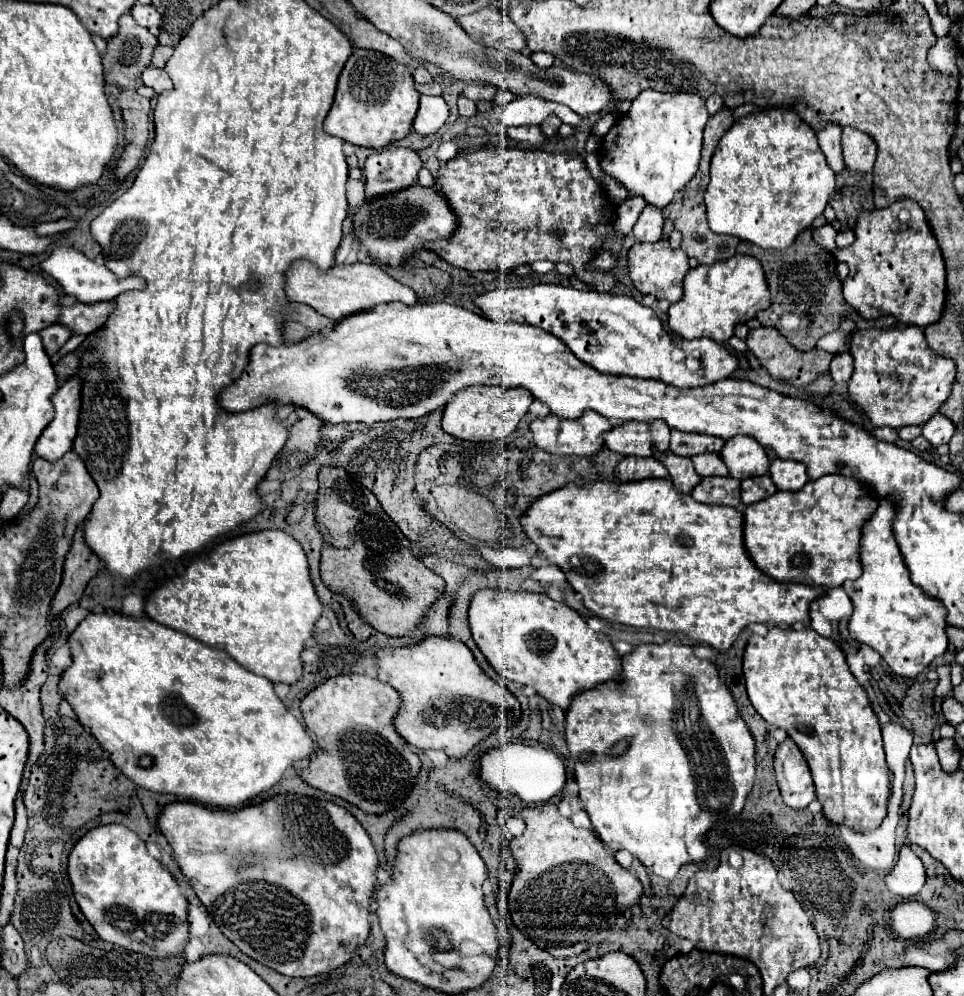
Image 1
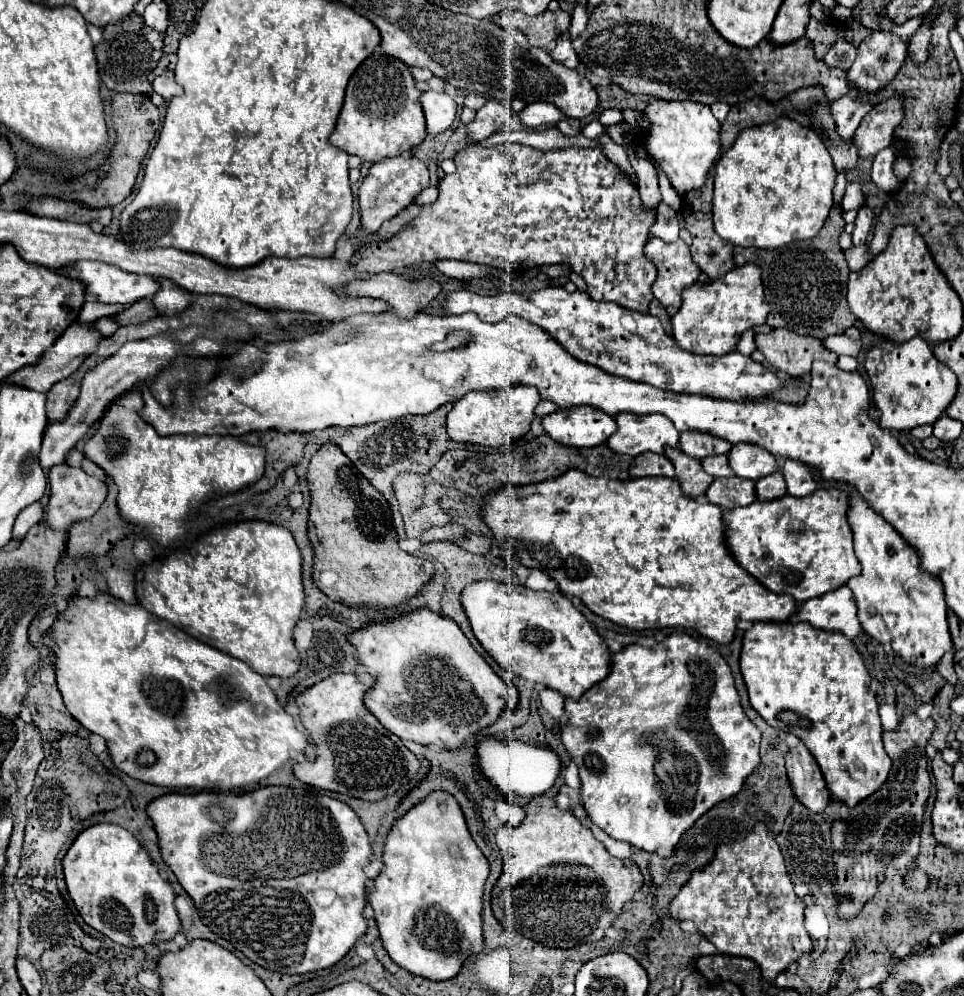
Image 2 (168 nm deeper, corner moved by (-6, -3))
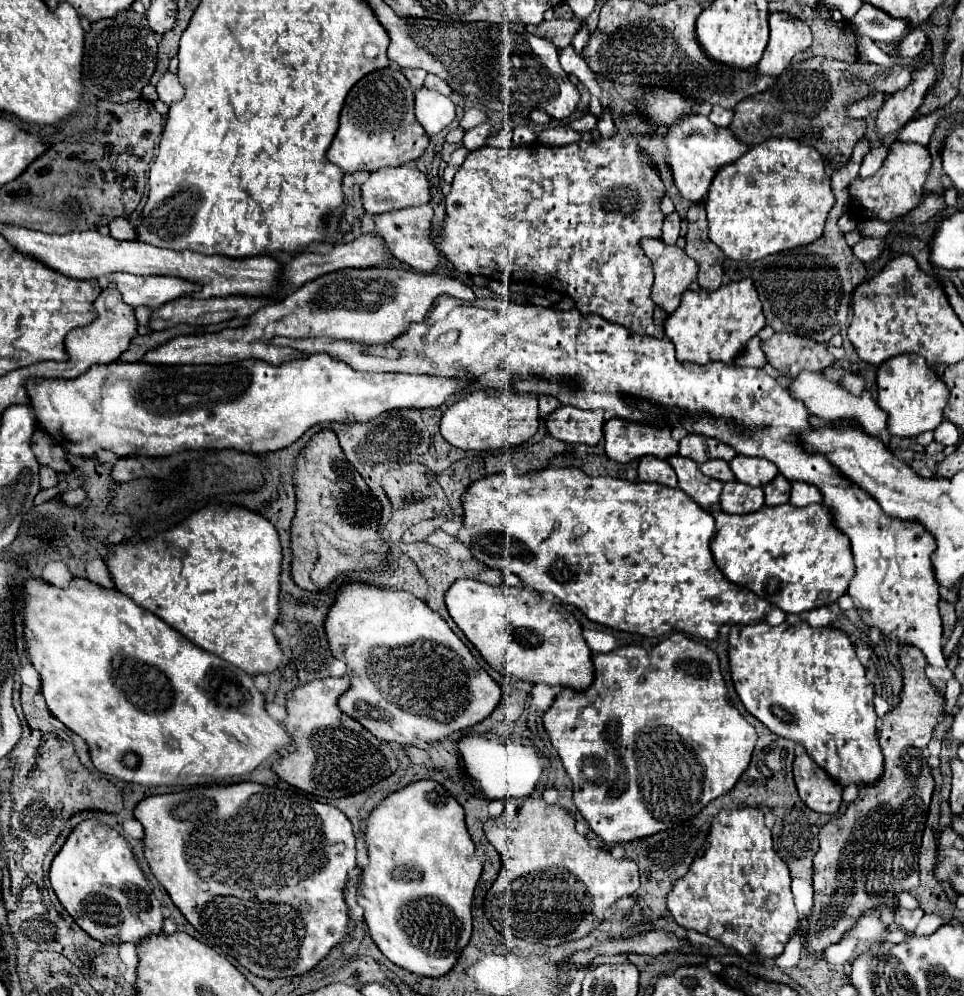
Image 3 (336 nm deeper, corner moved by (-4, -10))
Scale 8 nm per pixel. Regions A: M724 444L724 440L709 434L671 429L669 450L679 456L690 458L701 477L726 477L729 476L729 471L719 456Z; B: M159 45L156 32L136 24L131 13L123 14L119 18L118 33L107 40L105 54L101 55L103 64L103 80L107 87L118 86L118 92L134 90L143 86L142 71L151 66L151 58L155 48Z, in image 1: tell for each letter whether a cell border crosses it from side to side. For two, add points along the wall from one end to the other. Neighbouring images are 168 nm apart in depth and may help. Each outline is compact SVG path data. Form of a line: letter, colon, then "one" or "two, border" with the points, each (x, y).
A: two, border (718, 453), (703, 451), (691, 459)
B: one

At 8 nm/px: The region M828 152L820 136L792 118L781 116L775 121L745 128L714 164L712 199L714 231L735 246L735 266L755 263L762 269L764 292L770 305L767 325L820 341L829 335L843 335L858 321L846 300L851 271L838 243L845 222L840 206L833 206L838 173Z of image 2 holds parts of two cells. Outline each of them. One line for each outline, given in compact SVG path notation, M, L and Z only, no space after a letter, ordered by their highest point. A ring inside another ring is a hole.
M785 116L742 130L734 144L723 150L714 164L714 231L733 246L766 250L816 237L833 209L833 190L838 174L828 152L820 136L811 128Z
M839 205L833 206L829 218L816 237L792 242L779 249L735 246L735 266L755 263L762 269L764 292L770 305L766 323L771 329L787 329L822 341L829 335L843 335L858 321L846 300L851 271L838 243L838 236L845 230L842 214Z

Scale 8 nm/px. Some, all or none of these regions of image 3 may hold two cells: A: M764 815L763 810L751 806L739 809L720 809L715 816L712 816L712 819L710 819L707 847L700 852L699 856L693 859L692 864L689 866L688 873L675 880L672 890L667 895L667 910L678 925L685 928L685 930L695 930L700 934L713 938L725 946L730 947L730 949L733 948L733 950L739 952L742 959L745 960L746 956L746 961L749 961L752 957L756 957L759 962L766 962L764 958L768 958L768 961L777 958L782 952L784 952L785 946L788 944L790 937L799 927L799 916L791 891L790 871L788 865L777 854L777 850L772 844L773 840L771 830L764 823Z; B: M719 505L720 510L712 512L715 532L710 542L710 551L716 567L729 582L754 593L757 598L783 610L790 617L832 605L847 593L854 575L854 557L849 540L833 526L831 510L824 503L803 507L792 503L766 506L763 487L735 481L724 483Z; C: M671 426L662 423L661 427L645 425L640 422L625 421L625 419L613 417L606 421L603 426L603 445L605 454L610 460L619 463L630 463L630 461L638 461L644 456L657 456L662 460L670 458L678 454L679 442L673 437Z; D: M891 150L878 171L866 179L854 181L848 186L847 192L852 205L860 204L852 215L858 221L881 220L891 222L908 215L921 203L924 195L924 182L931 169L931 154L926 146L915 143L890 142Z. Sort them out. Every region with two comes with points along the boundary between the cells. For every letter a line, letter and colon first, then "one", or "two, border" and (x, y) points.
A: one
B: two, border (764, 504), (756, 511), (741, 514), (732, 514), (720, 509)
C: one
D: one

